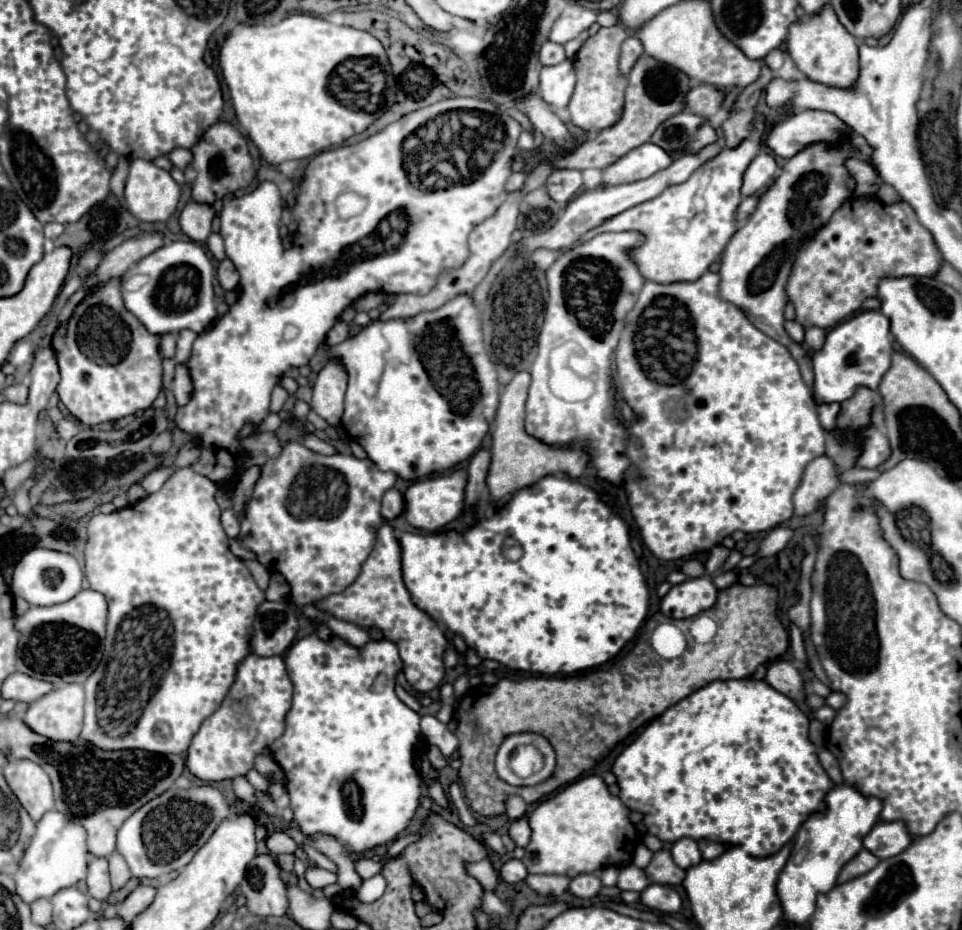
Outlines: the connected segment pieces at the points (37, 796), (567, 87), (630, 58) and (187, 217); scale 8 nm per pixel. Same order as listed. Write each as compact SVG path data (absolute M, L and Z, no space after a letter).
M12 759L2 767L2 775L34 821L40 821L44 813L54 809L50 779L36 763L26 759Z
M562 61L554 67L542 67L540 71L540 83L538 91L542 99L550 105L562 105L568 107L570 97L574 93L576 77L574 77L574 67L572 61Z
M628 35L626 41L622 43L622 59L620 59L620 71L626 75L630 71L630 67L634 65L634 61L638 59L638 55L644 53L644 45L636 35Z
M190 201L180 213L180 227L192 241L204 243L212 233L212 219L214 209L210 205L198 205Z

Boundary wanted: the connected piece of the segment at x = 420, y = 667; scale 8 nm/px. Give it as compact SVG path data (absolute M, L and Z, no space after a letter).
M390 525L380 527L378 541L372 553L368 555L368 559L364 561L358 579L342 593L336 593L318 601L316 607L332 613L338 619L356 623L360 627L382 629L384 639L398 643L398 649L404 661L404 675L416 691L428 693L440 685L444 677L442 653L448 647L448 641L444 637L442 627L412 601L412 595L404 587L402 573L400 573L400 545Z

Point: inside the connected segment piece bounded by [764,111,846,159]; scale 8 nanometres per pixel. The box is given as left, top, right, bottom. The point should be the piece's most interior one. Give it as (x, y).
(786, 136)

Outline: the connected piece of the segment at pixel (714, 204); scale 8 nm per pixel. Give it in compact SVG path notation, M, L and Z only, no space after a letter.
M758 121L750 131L750 137L740 147L722 149L720 155L716 155L710 163L704 163L686 183L668 187L662 195L632 207L614 219L608 219L602 227L596 227L590 235L584 235L582 241L602 231L640 231L646 235L646 243L638 247L638 251L632 251L632 255L644 279L656 283L698 279L698 275L704 275L710 263L720 257L726 243L738 229L734 211L742 201L742 173L760 151L762 131L764 125Z

